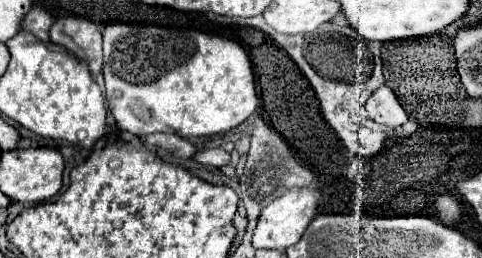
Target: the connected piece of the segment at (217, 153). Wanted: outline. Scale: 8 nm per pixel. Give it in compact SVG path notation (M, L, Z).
M216 147L216 149L206 149L202 153L196 153L194 159L198 163L206 163L212 167L224 167L230 163L230 153L226 153L222 147Z

